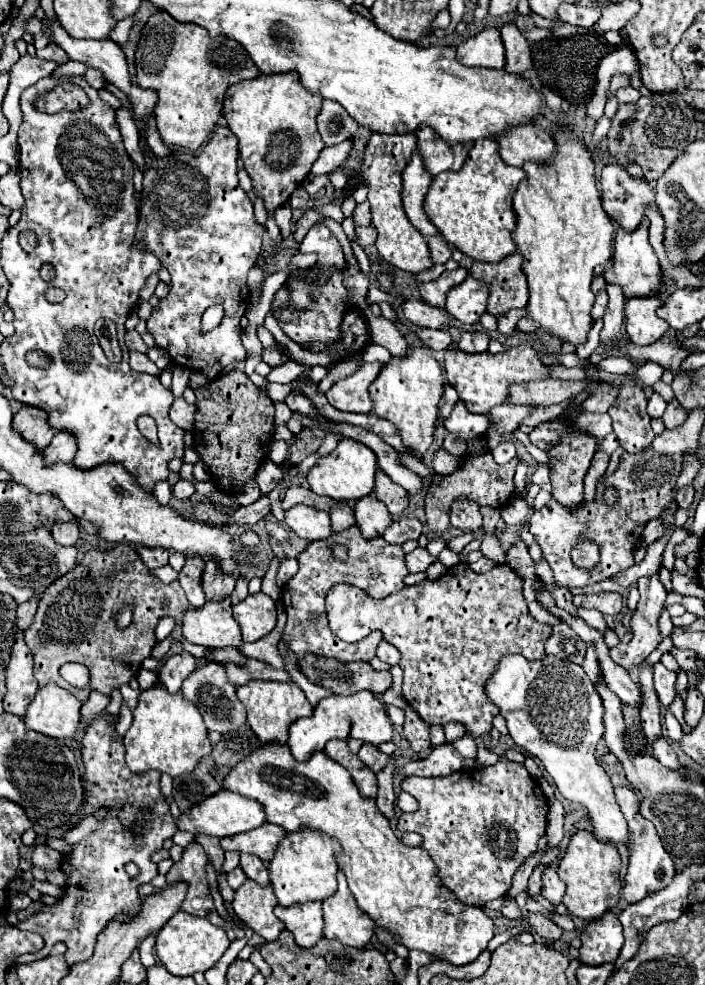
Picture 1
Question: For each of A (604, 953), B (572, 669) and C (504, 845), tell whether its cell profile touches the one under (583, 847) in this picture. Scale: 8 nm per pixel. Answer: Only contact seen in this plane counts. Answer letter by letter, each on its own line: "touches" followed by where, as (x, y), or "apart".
A: touches (599, 916)
B: touches (603, 840)
C: apart

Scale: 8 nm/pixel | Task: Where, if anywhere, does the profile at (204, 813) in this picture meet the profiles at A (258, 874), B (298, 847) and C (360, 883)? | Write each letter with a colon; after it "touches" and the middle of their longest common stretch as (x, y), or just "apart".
A: apart
B: apart
C: touches (248, 797)

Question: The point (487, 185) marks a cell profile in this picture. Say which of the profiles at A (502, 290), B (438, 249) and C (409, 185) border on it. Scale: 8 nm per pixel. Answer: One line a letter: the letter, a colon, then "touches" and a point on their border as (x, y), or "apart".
A: touches (495, 261)
B: touches (445, 239)
C: touches (425, 210)

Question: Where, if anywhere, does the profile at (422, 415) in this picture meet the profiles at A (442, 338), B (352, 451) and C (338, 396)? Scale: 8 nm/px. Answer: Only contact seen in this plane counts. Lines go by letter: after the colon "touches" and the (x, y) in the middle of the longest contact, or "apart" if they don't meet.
A: touches (431, 349)
B: apart
C: touches (371, 384)

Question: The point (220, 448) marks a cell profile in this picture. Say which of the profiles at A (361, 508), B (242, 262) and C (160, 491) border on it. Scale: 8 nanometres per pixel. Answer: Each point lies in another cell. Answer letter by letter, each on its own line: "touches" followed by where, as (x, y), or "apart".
A: apart
B: touches (218, 375)
C: apart

